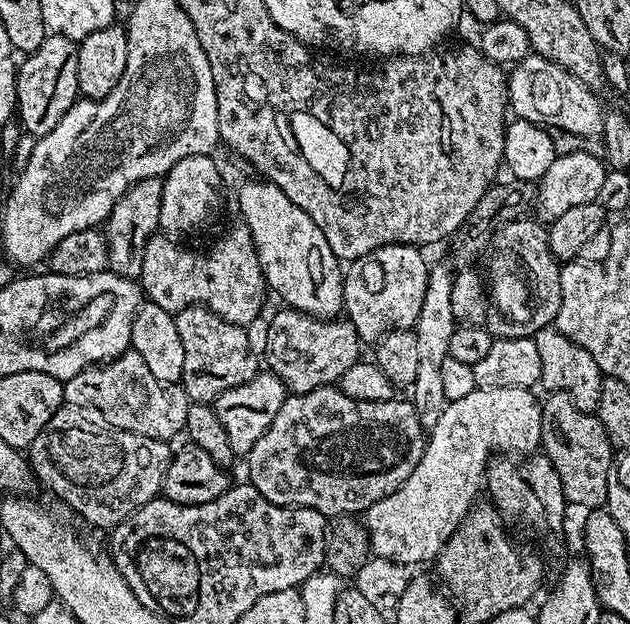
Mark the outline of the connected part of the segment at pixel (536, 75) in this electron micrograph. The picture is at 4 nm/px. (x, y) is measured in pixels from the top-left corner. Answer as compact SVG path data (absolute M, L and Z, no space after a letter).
M530 54L526 60L512 65L507 76L507 87L508 107L514 117L532 124L548 126L553 130L600 137L606 109L601 108L598 97L590 88L583 86L583 82L579 82L579 78L575 78L567 70L555 66L555 62Z

